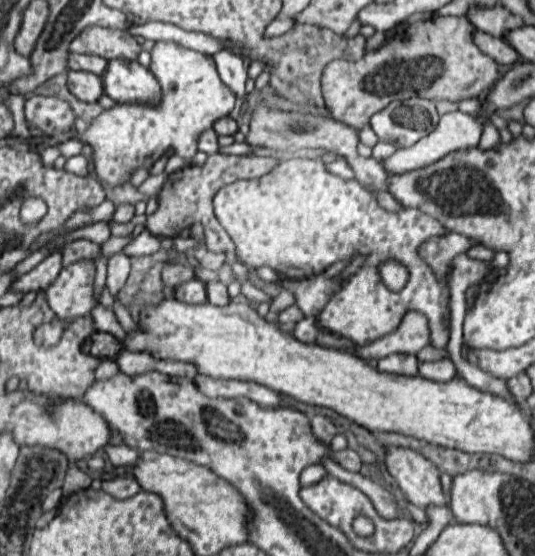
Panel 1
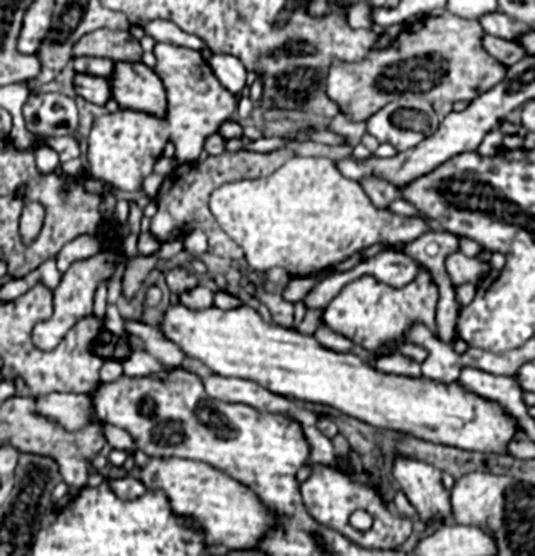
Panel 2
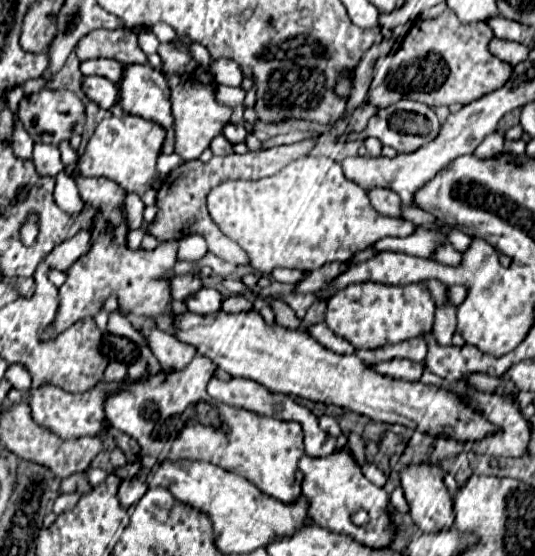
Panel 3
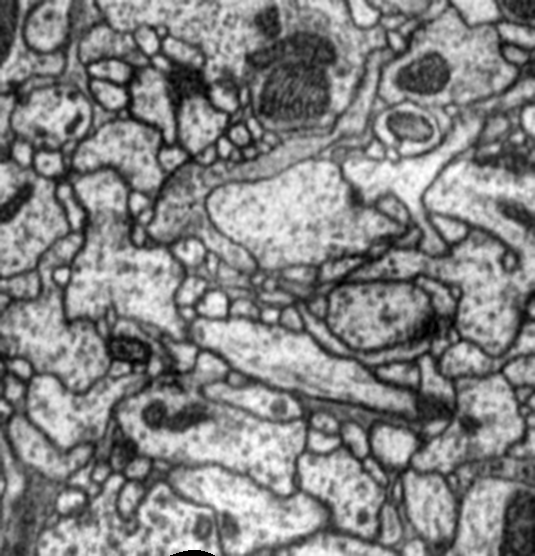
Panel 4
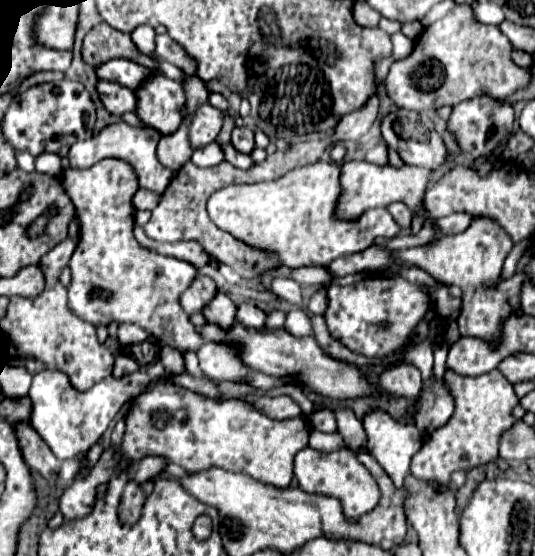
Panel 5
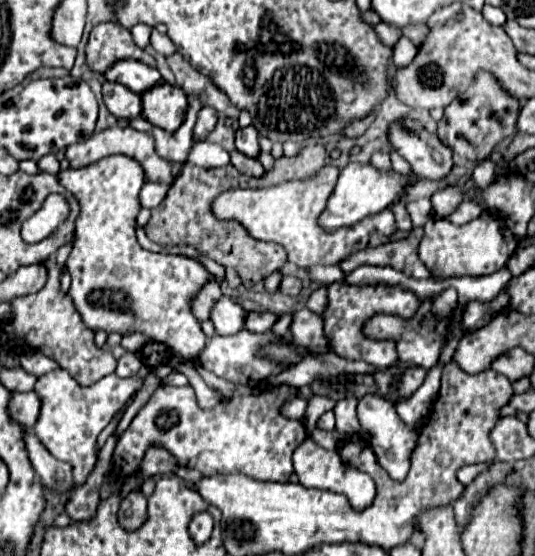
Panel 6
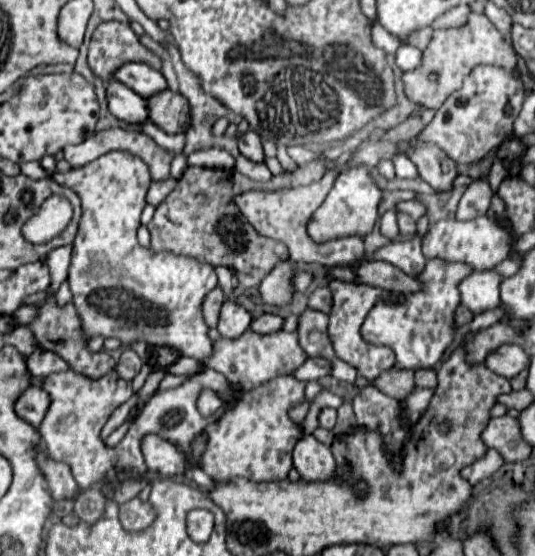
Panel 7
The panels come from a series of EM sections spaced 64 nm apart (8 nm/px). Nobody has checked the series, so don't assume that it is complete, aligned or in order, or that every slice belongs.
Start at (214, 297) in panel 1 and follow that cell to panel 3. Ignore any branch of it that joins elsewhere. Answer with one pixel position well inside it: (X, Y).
(235, 304)

